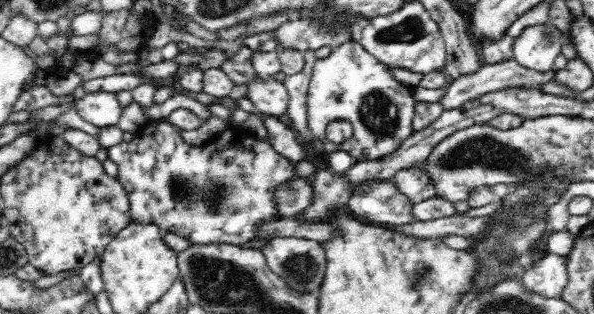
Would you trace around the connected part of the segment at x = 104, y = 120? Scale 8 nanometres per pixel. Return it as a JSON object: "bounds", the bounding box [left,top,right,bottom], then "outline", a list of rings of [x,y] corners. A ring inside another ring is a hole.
{"bounds":[75,91,122,126],"outline":[[[96,91],[75,102],[80,117],[94,126],[118,124],[122,106],[115,92]]]}

